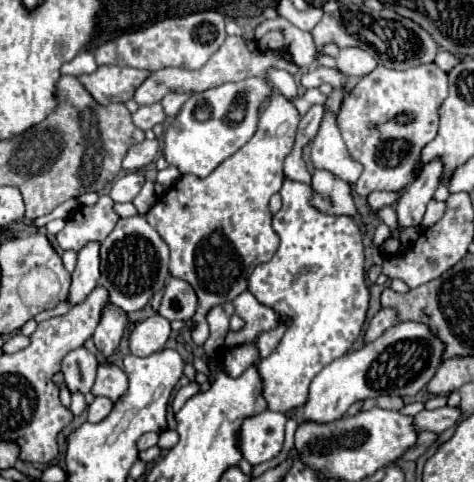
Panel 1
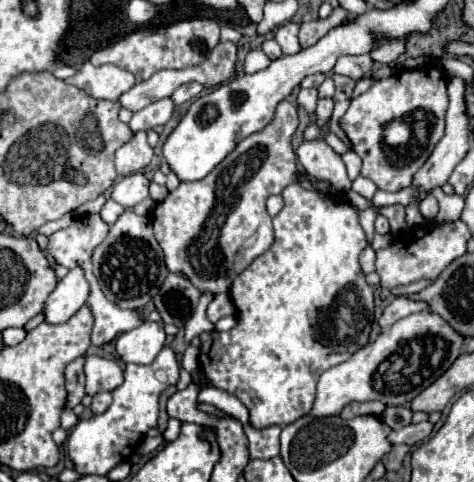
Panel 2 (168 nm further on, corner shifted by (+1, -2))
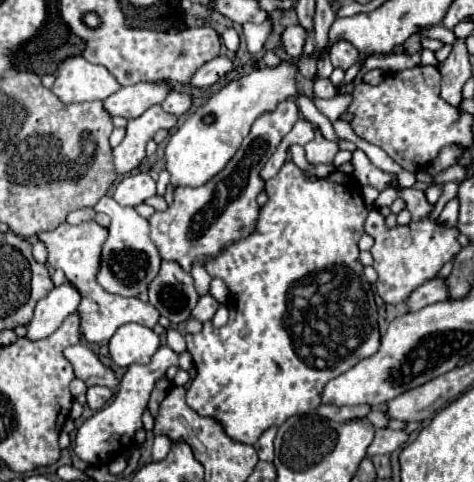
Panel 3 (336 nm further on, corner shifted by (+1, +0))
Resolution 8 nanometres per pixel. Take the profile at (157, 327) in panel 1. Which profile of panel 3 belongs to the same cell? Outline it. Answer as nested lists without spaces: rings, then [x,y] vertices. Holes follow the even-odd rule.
[[[123,324],[109,340],[109,356],[117,366],[147,364],[159,348],[159,336],[141,324]]]

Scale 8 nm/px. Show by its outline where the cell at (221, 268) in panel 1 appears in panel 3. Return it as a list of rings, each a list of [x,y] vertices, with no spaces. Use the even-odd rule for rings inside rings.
[[[283,100],[277,104],[273,112],[261,114],[253,126],[251,134],[243,140],[237,154],[231,162],[217,174],[217,178],[209,180],[205,186],[199,188],[177,188],[173,196],[173,206],[165,212],[155,212],[149,218],[151,226],[151,240],[157,246],[163,260],[179,262],[187,272],[195,260],[205,262],[207,256],[217,256],[237,238],[245,238],[255,226],[259,206],[257,194],[263,190],[261,178],[257,178],[261,166],[271,158],[277,150],[281,138],[293,128],[299,120],[299,110],[293,100]]]

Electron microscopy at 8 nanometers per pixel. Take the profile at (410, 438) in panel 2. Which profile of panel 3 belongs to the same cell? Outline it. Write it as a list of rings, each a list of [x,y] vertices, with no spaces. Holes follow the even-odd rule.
[[[381,428],[375,432],[375,438],[367,448],[367,456],[373,458],[377,454],[391,454],[393,450],[401,448],[405,442],[407,442],[407,434],[403,430]]]

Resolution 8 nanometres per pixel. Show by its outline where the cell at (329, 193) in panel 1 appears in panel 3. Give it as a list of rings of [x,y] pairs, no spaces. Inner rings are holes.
[[[315,128],[315,138],[305,146],[307,160],[313,164],[331,164],[337,152],[339,152],[337,144],[325,140],[323,134],[319,132],[319,128]]]

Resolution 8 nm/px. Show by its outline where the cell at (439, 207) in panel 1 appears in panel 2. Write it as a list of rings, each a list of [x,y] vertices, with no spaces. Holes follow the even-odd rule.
[[[427,196],[423,202],[421,202],[421,214],[427,218],[427,220],[435,220],[437,218],[437,212],[439,212],[439,202],[435,196]]]

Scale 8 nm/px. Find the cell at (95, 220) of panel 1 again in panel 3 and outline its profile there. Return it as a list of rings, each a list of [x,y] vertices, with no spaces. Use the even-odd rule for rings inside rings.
[[[93,220],[83,222],[79,226],[71,226],[65,222],[51,232],[41,232],[39,240],[47,246],[49,266],[61,268],[65,272],[67,282],[71,282],[71,286],[75,286],[77,292],[81,294],[81,304],[77,312],[81,318],[81,334],[87,338],[87,342],[107,342],[115,334],[115,330],[127,322],[135,322],[147,328],[153,328],[157,324],[159,320],[157,308],[149,306],[147,302],[141,302],[139,298],[109,294],[99,286],[95,276],[99,274],[101,248],[103,248],[103,242],[107,240],[107,228],[99,226]]]

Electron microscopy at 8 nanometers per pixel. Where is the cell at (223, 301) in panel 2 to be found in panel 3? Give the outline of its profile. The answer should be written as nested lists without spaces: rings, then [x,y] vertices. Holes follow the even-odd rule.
[[[205,294],[205,296],[199,298],[199,302],[197,302],[197,306],[193,308],[191,316],[193,316],[195,320],[199,320],[199,322],[207,322],[207,320],[213,318],[213,314],[215,314],[217,308],[219,308],[219,302],[217,302],[215,298],[211,298],[209,294]]]

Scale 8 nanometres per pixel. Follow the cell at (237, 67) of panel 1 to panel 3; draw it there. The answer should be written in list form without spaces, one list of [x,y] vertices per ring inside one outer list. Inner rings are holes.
[[[139,82],[133,86],[125,86],[107,100],[103,100],[103,108],[109,116],[123,116],[127,120],[141,116],[147,108],[161,104],[169,90],[165,90],[165,82]]]

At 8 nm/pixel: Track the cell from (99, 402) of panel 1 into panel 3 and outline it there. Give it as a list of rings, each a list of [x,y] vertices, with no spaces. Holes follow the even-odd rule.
[[[89,386],[87,388],[87,406],[91,410],[101,410],[111,398],[113,398],[113,392],[105,386]]]

